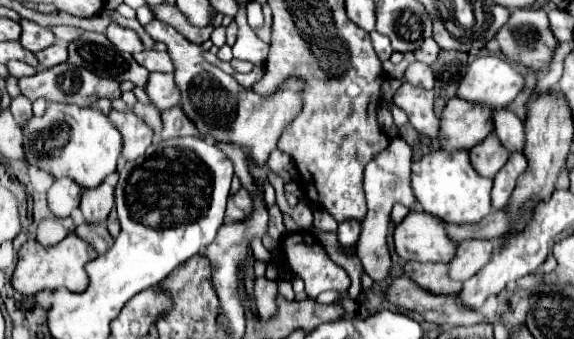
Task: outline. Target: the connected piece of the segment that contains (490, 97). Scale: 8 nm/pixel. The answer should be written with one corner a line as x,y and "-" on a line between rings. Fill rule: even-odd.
496,55
476,57
458,87
458,97
466,101
488,101
494,109
506,107
522,91
524,77
518,65

